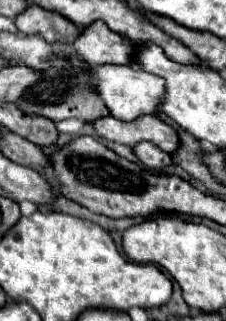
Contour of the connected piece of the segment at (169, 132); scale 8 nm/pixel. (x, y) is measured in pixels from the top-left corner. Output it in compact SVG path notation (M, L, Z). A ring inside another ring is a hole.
M106 116L106 118L98 118L98 122L92 122L92 124L100 138L112 140L118 144L136 146L138 142L148 140L160 146L168 154L174 154L174 150L178 150L180 146L178 132L156 116L142 116L134 122L124 122L114 116Z

